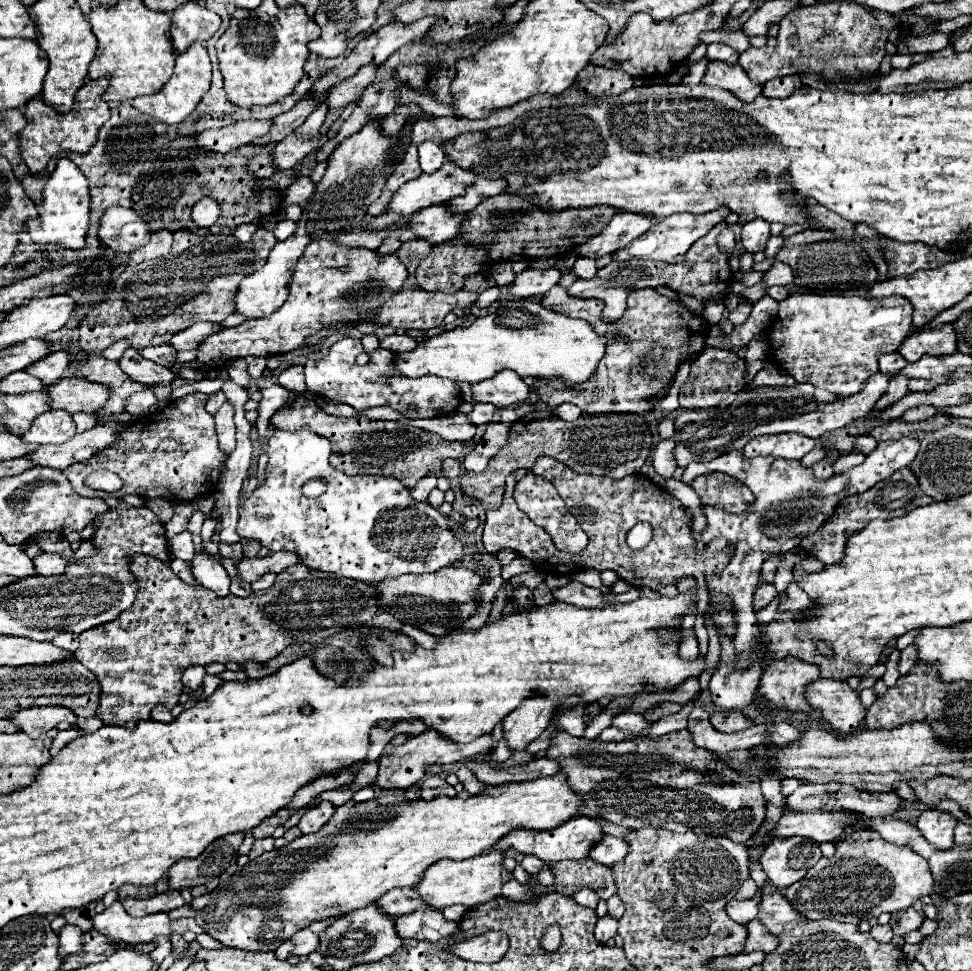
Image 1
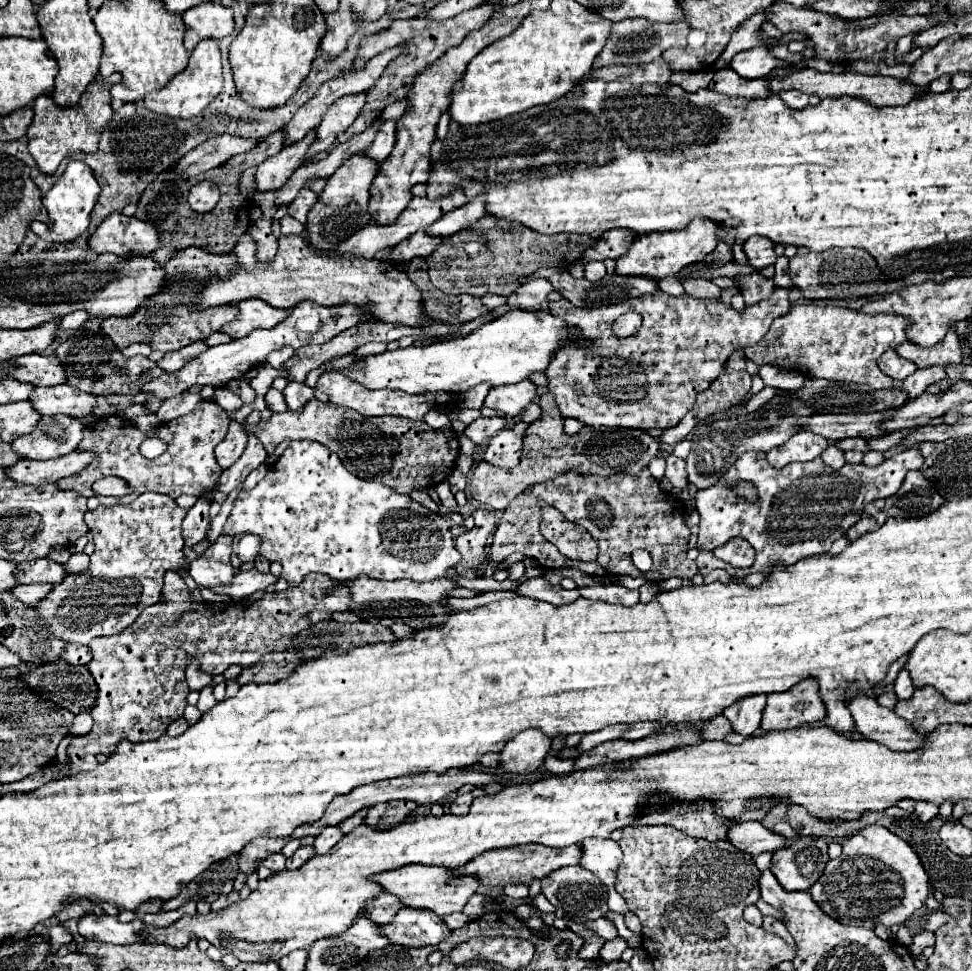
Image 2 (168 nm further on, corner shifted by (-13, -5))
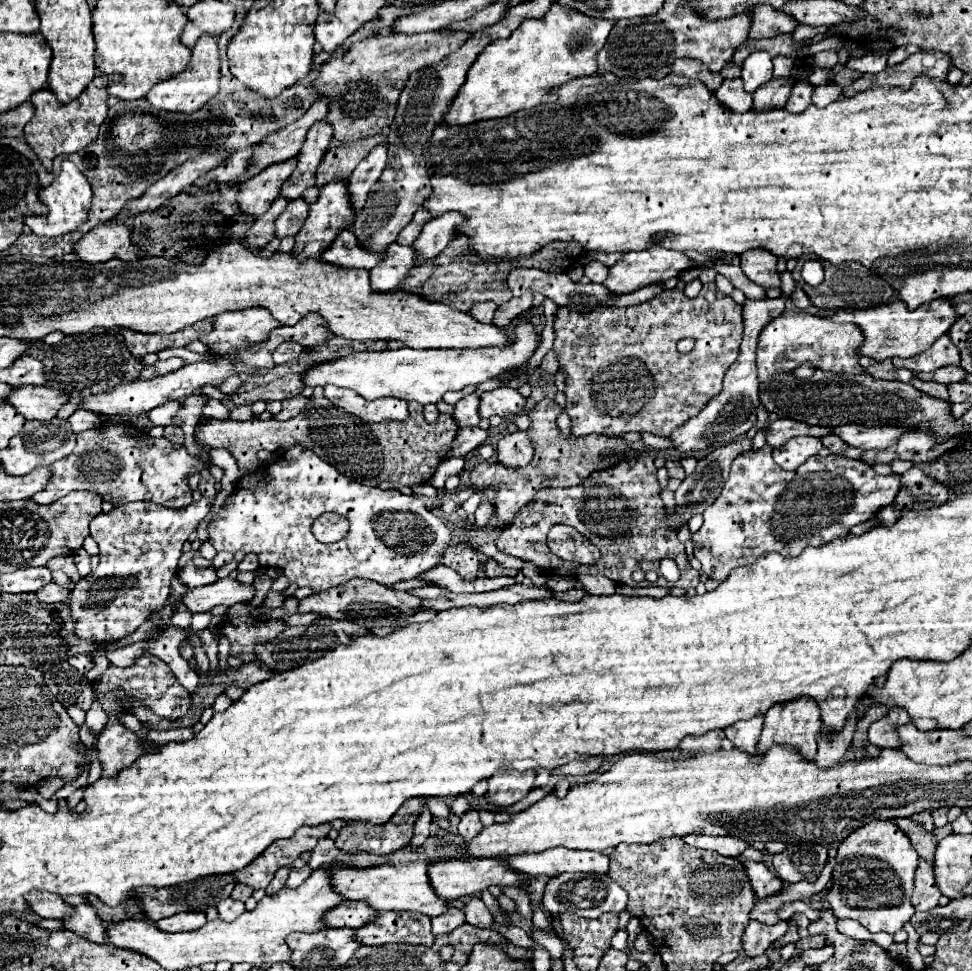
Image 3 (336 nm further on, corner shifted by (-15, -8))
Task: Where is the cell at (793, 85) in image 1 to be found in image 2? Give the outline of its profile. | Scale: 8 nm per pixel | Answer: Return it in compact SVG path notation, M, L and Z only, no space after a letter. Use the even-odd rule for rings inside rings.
M794 89L794 91L782 91L778 93L782 100L792 109L804 109L809 105L809 95Z

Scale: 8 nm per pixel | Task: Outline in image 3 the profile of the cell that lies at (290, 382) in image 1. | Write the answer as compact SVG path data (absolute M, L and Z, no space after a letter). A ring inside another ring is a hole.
M304 396L290 398L290 400L282 402L282 410L280 410L274 418L278 418L278 420L290 420L290 418L294 418L306 404L308 404L308 398L304 398Z

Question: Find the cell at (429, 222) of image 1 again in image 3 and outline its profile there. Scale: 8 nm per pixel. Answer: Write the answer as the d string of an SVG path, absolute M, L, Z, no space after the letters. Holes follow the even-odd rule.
M392 244L386 250L384 260L370 270L370 288L374 292L392 292L414 266L416 266L414 248Z

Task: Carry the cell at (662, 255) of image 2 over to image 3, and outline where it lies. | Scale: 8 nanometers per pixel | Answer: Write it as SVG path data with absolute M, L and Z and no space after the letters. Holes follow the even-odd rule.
M652 244L650 248L646 250L640 250L640 252L628 252L622 260L618 260L610 272L608 272L608 278L604 282L604 286L608 288L608 292L612 292L614 296L622 296L622 294L630 294L634 290L640 290L644 286L652 286L652 284L658 284L658 282L664 282L668 278L674 278L674 276L680 276L680 272L688 270L692 264L690 260L682 254L682 252L674 252L674 250L668 250L660 244Z

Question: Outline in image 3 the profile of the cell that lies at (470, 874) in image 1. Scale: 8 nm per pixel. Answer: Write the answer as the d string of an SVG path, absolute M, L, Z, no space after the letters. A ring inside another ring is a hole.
M404 848L404 852L396 852L388 858L388 864L372 866L372 868L354 868L342 862L334 862L330 868L330 884L332 890L338 892L344 900L364 900L374 910L412 910L426 914L430 918L440 916L448 910L446 902L436 896L428 882L428 860L424 860L424 852L420 848Z

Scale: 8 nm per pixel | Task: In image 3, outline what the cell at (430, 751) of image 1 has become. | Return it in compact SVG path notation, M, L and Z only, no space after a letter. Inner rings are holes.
M418 798L406 800L398 814L384 826L374 826L366 822L346 822L336 838L336 848L354 854L370 852L378 856L392 854L410 844L414 834L414 820L422 812L422 802Z

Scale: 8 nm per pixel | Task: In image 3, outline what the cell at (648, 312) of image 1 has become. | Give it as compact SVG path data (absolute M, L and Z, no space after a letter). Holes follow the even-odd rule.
M704 284L696 298L688 298L674 288L630 308L596 308L590 314L560 308L554 322L554 352L558 354L560 370L566 372L572 434L622 436L626 432L650 432L656 436L670 436L672 430L696 416L696 412L700 412L700 408L720 392L726 370L738 358L742 326L742 306L730 296L724 296L716 284ZM684 336L696 340L690 354L680 354L676 350L676 342Z

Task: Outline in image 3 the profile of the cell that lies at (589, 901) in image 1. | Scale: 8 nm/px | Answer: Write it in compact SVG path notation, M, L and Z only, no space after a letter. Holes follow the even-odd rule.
M560 874L550 878L542 896L542 906L550 914L570 912L582 918L596 918L606 912L622 912L626 908L628 894L622 886L618 886L608 874Z

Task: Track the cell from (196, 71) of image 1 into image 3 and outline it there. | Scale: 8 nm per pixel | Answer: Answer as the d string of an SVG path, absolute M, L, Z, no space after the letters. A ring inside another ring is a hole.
M200 36L196 46L192 48L192 60L190 64L176 76L158 82L148 94L146 100L158 108L158 110L170 110L170 112L184 112L192 114L200 110L210 98L218 94L218 82L220 82L220 58L218 58L218 44L214 36Z

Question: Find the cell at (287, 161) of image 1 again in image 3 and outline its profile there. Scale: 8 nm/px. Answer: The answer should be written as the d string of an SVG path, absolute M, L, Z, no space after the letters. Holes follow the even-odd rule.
M296 158L286 160L282 164L272 164L252 180L240 184L240 192L236 196L236 204L240 212L252 216L264 214L272 204L272 200L278 198L282 184L288 180L294 168L296 168Z

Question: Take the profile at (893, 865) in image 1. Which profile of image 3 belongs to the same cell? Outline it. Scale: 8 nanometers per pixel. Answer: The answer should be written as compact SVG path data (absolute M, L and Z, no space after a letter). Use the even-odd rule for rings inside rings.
M872 820L872 824L864 824L864 828L858 828L842 840L832 872L834 886L826 900L836 918L854 918L872 934L896 934L914 914L910 896L916 866L918 852L912 848L908 834L904 834L894 820Z

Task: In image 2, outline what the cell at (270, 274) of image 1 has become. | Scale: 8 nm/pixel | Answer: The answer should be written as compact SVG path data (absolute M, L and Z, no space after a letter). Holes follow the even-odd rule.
M258 299L240 301L238 309L240 315L232 323L222 327L222 331L228 333L232 339L246 337L254 329L270 329L278 325L282 319L286 319L290 313L286 309L274 309L272 305L266 305L266 301L258 301Z

